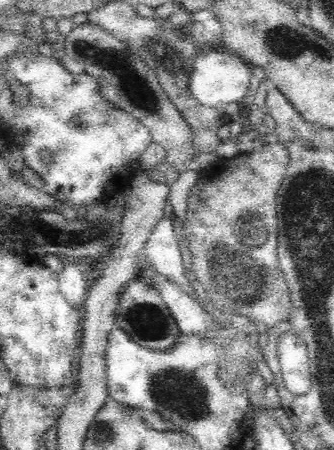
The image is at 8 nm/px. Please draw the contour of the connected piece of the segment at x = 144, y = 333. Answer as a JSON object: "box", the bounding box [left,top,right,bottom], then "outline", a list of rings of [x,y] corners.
{"box":[113,280,180,351],"outline":[[[134,280],[120,293],[119,298],[120,304],[116,310],[116,322],[113,327],[125,330],[136,344],[155,351],[165,351],[178,340],[180,329],[156,288]]]}

